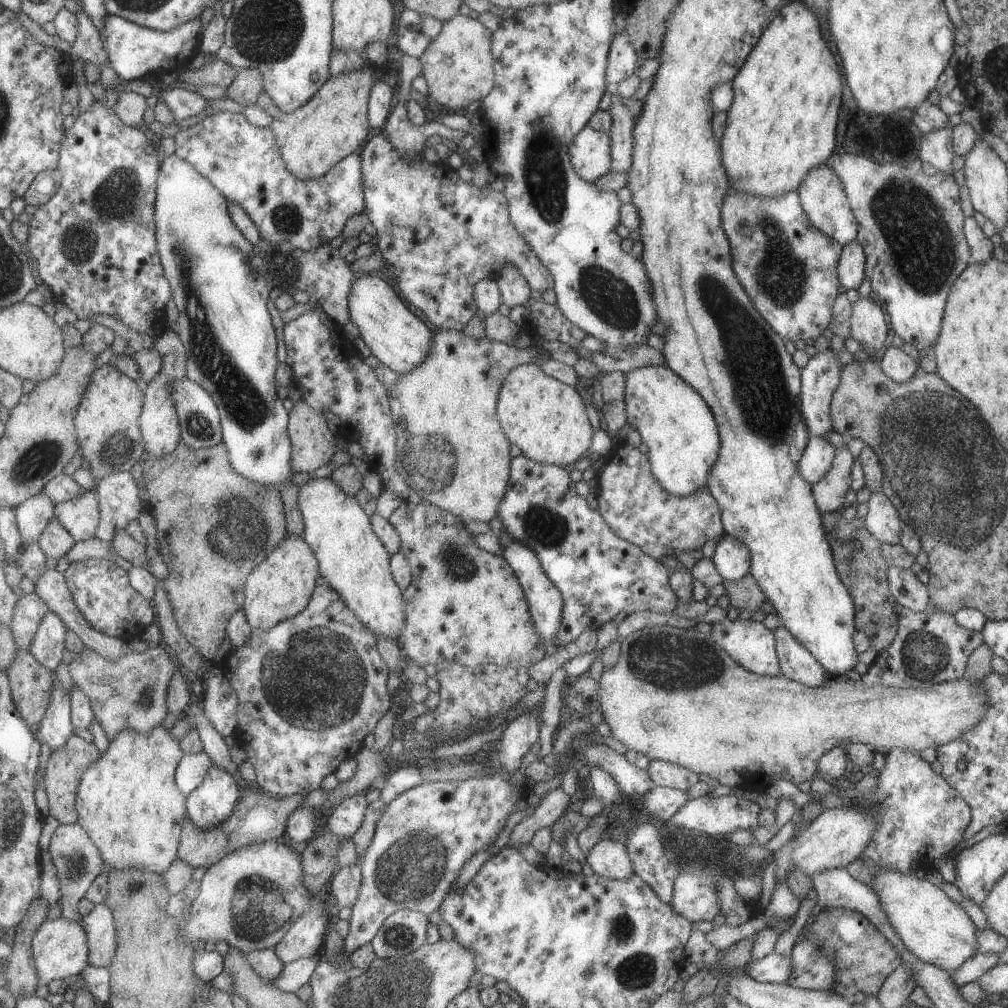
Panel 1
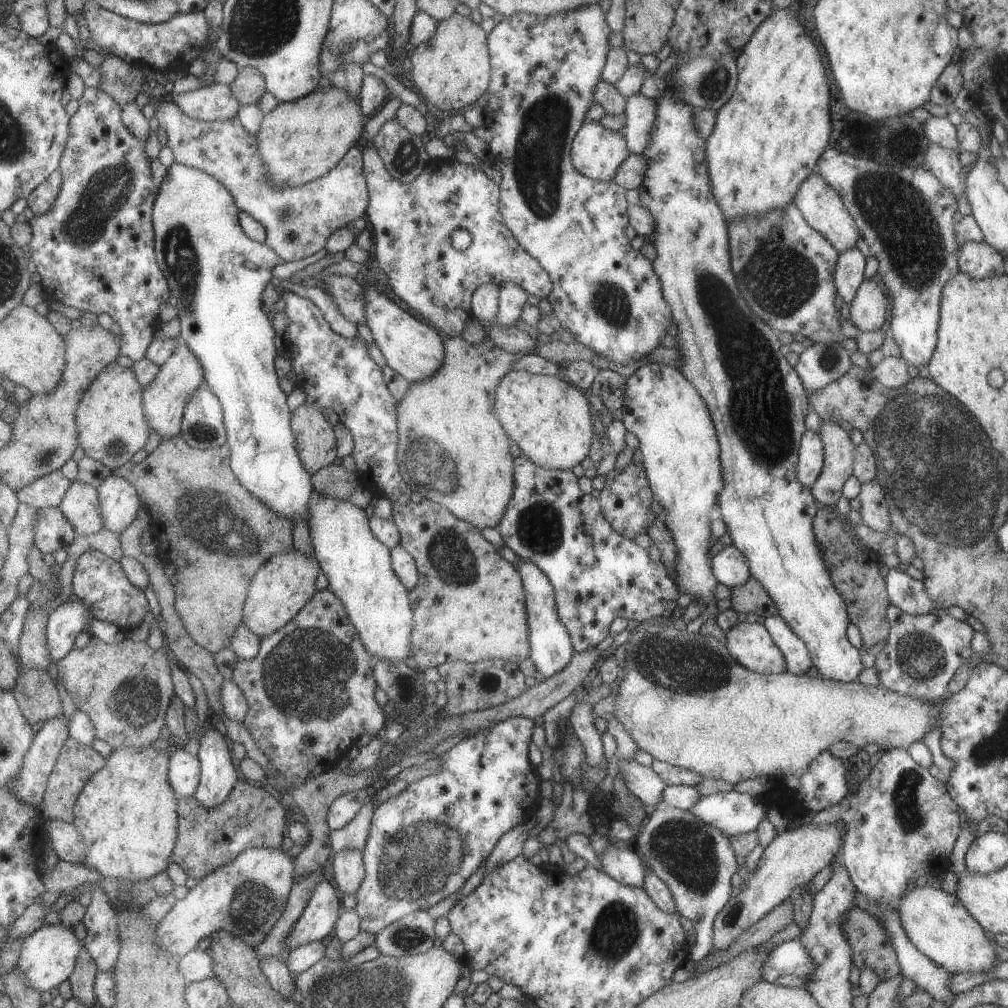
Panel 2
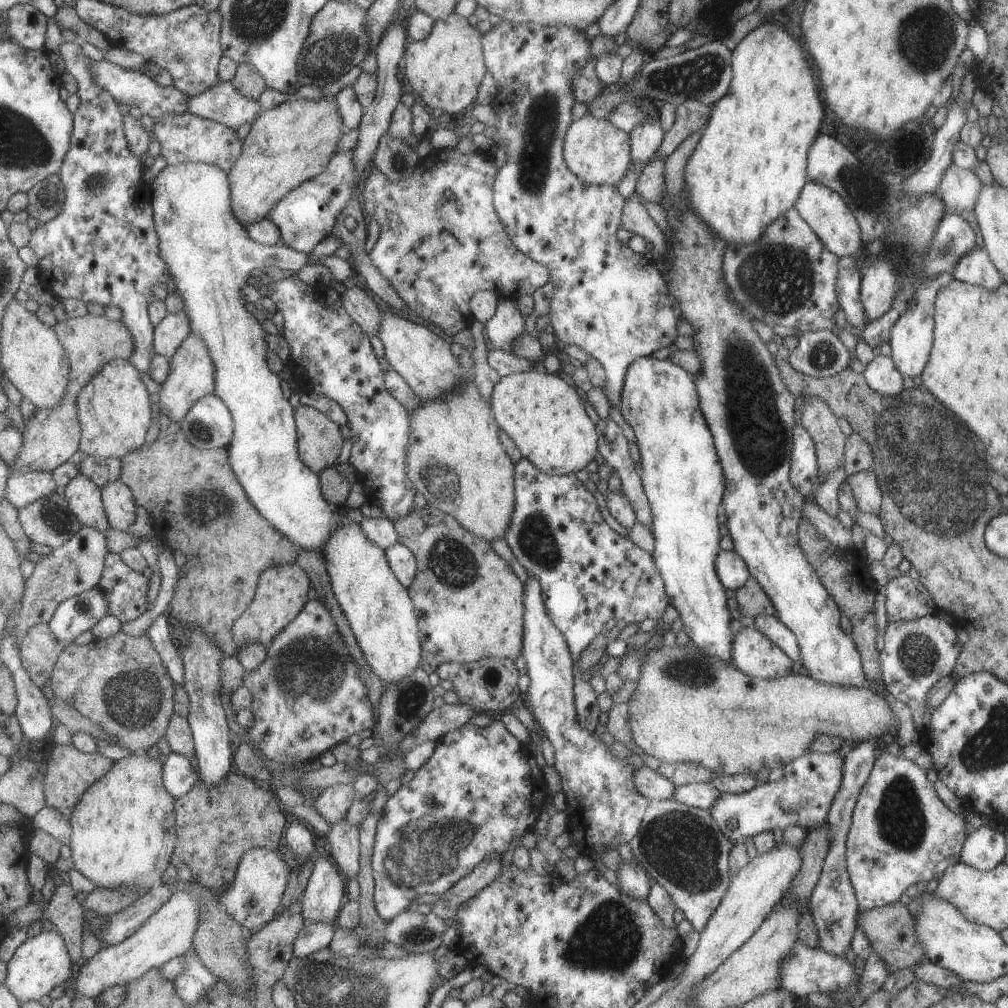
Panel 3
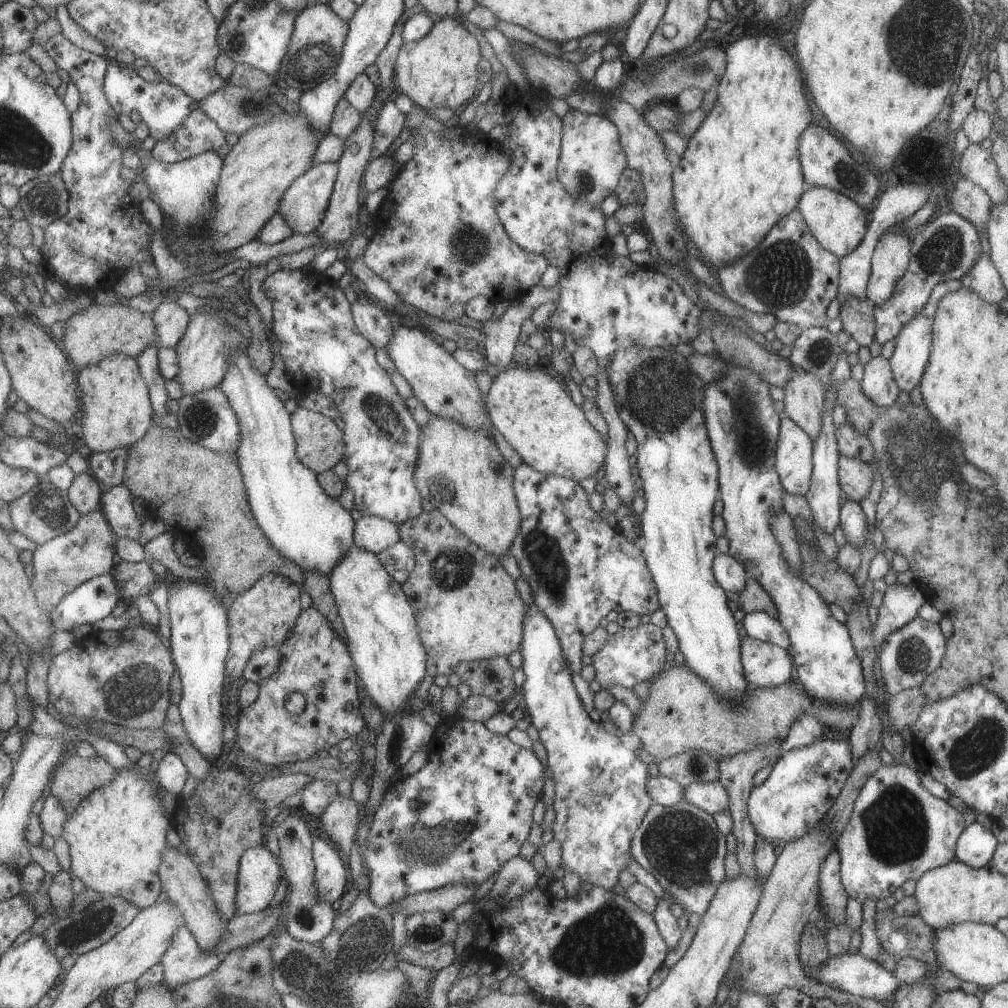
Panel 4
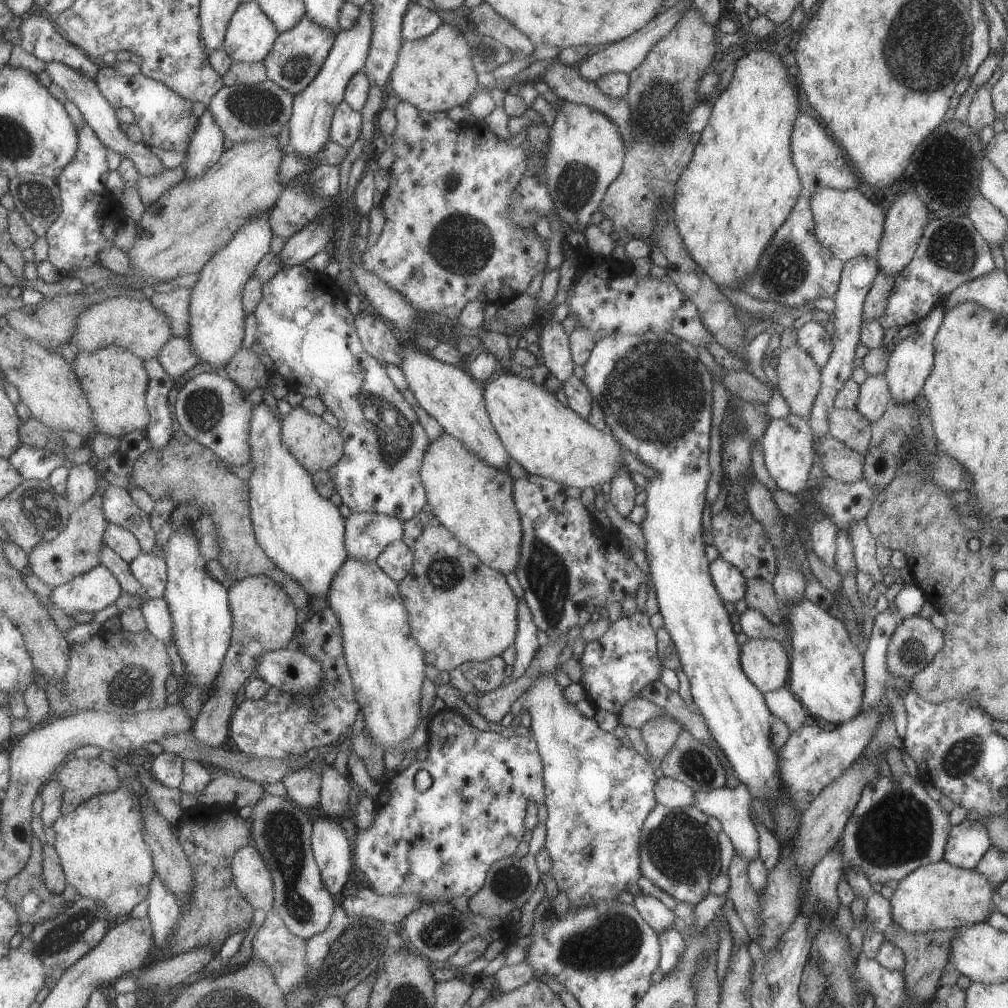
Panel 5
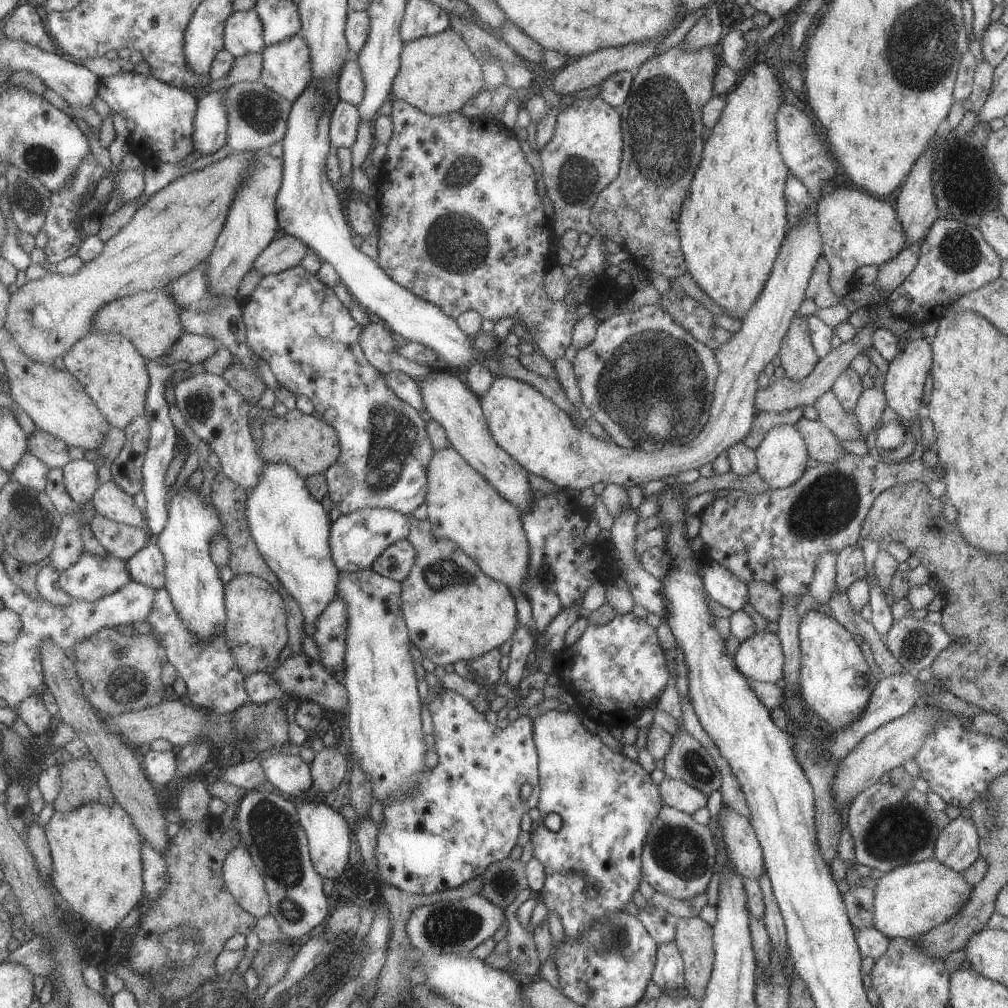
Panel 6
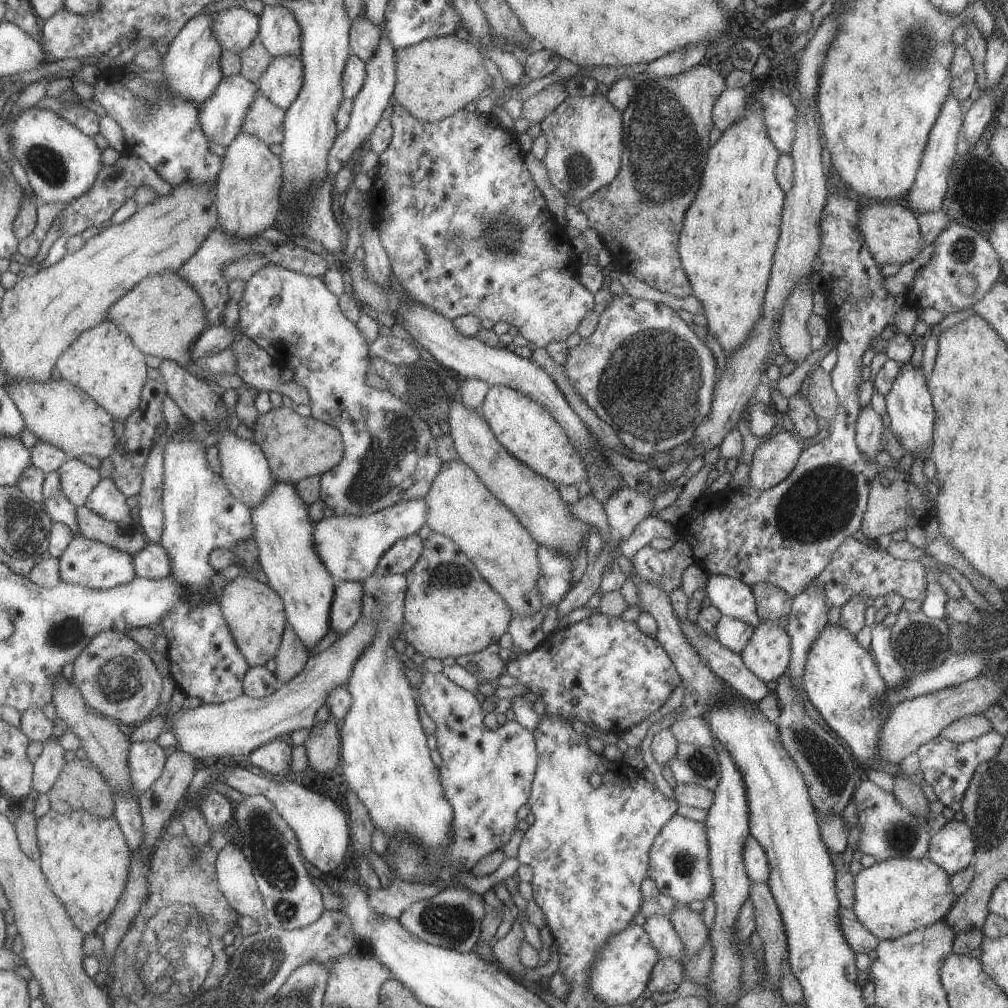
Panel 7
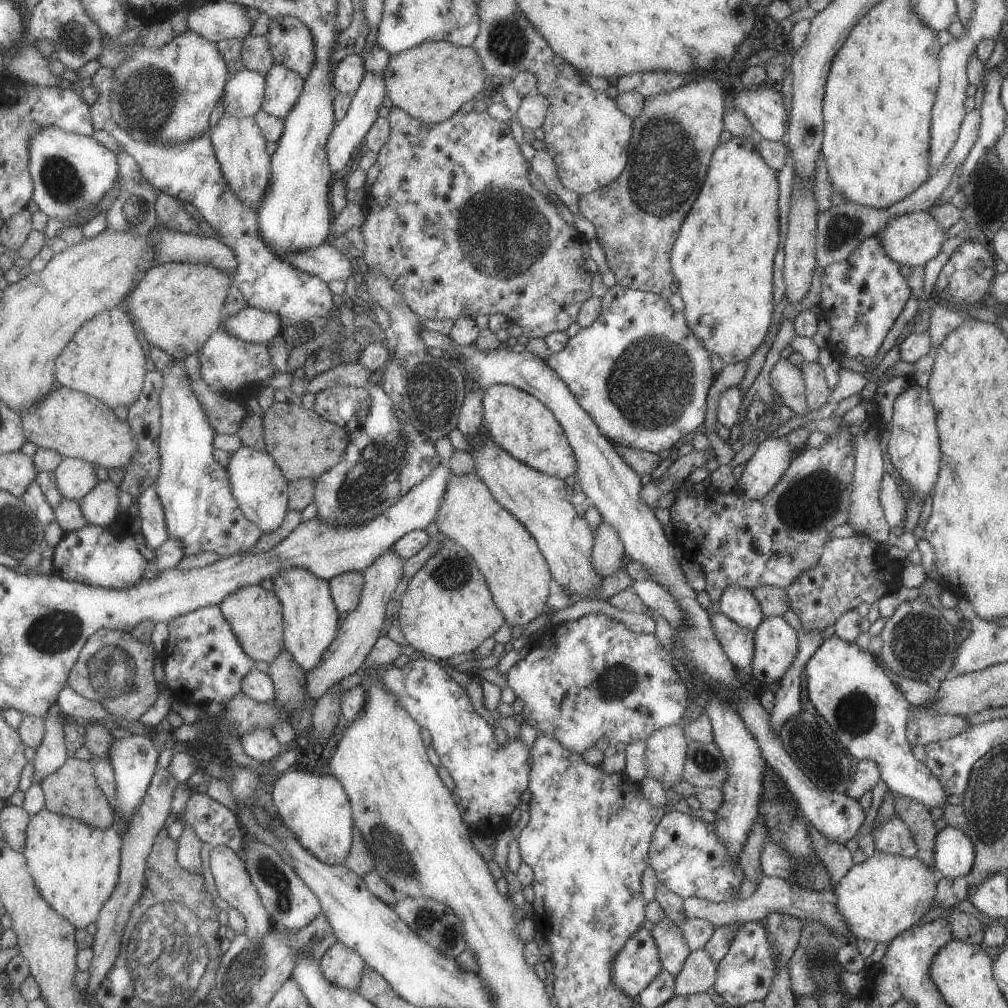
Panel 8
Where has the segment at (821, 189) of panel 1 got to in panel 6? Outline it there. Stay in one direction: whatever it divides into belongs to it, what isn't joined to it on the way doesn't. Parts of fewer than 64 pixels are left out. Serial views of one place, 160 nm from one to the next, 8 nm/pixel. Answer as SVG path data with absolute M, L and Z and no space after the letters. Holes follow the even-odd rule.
M835 186L832 193L818 195L814 215L821 237L821 256L829 265L828 283L835 296L846 294L846 283L857 268L868 264L878 267L905 248L904 234L893 206L861 189Z

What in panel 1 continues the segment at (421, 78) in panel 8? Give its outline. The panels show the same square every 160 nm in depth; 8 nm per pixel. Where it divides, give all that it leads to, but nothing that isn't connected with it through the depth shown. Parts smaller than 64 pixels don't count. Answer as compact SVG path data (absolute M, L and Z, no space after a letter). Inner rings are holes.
M461 11L449 21L442 22L440 33L418 58L422 68L420 74L426 80L429 96L449 112L464 113L468 104L482 100L491 92L494 83L491 33L477 19L471 19Z

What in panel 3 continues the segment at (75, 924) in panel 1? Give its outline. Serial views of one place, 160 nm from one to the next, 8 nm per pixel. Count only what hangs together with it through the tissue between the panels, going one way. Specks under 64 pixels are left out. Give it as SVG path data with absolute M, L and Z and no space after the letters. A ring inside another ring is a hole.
M52 928L50 931L42 931L36 937L27 939L27 942L17 950L9 961L5 984L24 1003L43 998L55 986L61 986L65 980L74 978L76 972L77 967L71 958L66 938L56 928Z

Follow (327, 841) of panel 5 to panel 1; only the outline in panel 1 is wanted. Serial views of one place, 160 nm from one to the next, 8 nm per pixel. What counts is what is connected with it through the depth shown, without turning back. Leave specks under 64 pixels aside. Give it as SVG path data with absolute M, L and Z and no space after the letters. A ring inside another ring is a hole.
M322 900L292 922L289 932L283 935L283 940L274 948L285 966L295 959L317 955L319 946L323 944L323 936L326 936L325 924L329 923Z

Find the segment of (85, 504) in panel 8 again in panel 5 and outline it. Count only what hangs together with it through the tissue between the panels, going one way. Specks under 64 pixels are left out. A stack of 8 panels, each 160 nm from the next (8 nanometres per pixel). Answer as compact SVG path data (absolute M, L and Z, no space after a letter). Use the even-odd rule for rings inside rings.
M109 485L103 493L106 517L110 523L130 530L140 540L143 552L156 552L157 533L151 528L151 517L137 506L129 492L129 488Z

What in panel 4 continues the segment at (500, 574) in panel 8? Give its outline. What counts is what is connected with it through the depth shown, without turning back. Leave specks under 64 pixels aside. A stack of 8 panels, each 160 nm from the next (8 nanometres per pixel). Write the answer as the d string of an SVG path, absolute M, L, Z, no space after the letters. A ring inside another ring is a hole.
M430 414L427 425L420 427L414 485L422 498L432 502L460 533L474 545L499 558L511 546L521 522L517 501L512 489L513 469L501 456L494 440L483 429L468 429L453 419Z

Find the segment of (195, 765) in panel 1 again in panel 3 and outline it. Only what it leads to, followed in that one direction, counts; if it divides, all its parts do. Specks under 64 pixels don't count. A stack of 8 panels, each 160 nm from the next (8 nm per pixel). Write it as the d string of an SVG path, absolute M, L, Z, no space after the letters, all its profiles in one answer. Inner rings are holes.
M171 752L164 762L164 783L175 798L189 794L199 782L199 771L193 768L188 756Z

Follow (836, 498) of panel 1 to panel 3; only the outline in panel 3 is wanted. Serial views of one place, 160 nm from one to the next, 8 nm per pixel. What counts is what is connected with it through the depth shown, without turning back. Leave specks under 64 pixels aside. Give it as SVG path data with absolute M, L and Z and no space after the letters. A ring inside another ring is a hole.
M807 397L801 400L804 406L801 408L799 424L810 434L816 450L818 468L818 480L824 481L836 468L842 468L844 461L844 444L846 436L841 432L837 424L837 417L831 412L826 402L815 397Z

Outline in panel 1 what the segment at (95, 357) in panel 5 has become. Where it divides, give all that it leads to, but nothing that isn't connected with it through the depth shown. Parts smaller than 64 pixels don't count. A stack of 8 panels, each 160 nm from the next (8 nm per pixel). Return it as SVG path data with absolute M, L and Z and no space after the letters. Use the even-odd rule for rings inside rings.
M103 365L94 372L91 384L86 390L86 396L80 404L76 425L78 441L86 463L91 467L99 482L112 474L128 471L141 459L146 459L146 442L142 433L141 417L144 411L145 389L139 386L135 379L129 378L114 365Z

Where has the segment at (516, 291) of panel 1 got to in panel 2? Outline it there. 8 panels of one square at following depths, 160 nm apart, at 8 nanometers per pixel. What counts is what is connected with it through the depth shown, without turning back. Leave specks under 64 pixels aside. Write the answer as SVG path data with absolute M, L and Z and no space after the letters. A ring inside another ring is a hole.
M504 282L498 287L498 311L495 321L505 326L514 326L520 318L521 308L527 300L527 293L518 284Z

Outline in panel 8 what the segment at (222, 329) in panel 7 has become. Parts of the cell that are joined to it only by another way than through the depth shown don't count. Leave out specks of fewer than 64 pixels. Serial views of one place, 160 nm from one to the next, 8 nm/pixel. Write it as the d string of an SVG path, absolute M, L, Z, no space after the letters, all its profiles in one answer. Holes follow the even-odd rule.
M245 307L241 312L225 317L222 326L232 335L255 344L267 344L277 334L281 334L283 327L280 316L251 307Z

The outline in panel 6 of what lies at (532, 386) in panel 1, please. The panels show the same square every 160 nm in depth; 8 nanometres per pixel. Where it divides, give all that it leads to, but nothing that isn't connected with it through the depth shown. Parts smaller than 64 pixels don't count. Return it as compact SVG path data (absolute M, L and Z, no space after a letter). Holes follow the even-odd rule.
M814 195L808 212L786 233L769 278L743 316L739 330L727 342L712 348L718 375L712 390L708 421L695 438L684 445L665 445L652 453L628 449L615 444L610 438L595 437L585 427L579 426L578 429L566 412L530 384L501 376L494 377L487 392L479 398L486 425L497 446L528 473L541 477L546 483L553 483L555 488L580 492L595 482L603 485L615 483L627 489L635 484L641 487L653 479L662 480L666 476L699 469L703 464L712 462L723 450L742 441L757 413L754 407L754 394L759 388L757 375L778 354L791 317L798 313L799 304L804 300L804 290L814 264L821 256L821 237L814 215L817 198L818 195Z

